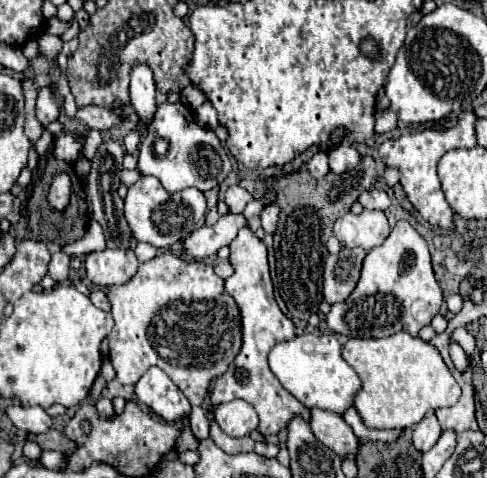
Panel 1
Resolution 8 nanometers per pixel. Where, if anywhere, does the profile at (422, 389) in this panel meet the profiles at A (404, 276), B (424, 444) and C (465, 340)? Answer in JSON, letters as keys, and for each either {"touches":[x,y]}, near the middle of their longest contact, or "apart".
{"A":{"touches":[382,336]},"B":{"touches":[423,417]},"C":"apart"}

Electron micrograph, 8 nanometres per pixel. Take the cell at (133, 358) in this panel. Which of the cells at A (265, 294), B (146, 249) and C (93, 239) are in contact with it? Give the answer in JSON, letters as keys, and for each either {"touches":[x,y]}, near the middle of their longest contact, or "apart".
{"A":{"touches":[241,327]},"B":{"touches":[150,258]},"C":"apart"}

